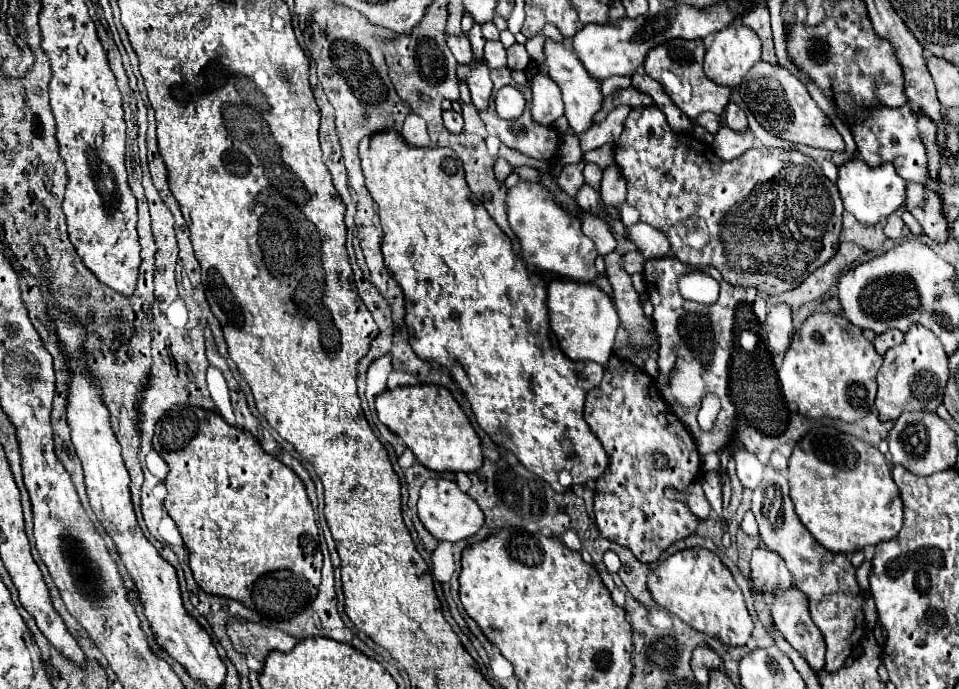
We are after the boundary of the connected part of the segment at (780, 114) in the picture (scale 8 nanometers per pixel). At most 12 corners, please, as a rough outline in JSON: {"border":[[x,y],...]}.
{"border":[[759,61],[739,93],[771,135],[845,149],[785,67]]}

